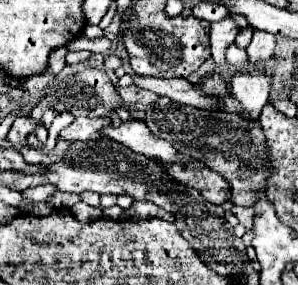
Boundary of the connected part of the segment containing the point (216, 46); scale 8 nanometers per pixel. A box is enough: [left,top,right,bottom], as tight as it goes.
[209,16,239,66]

